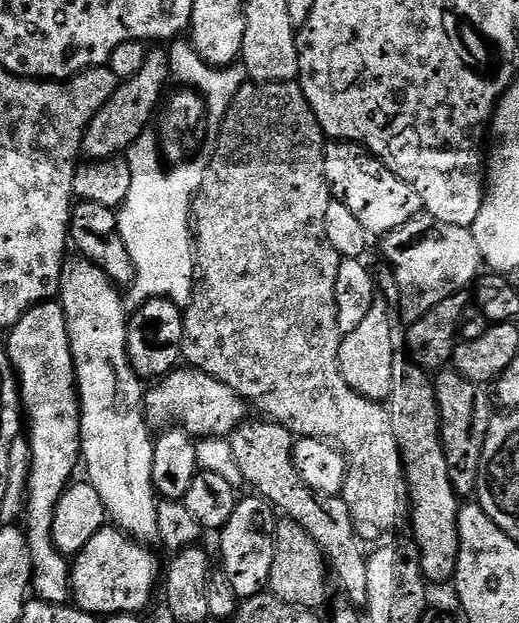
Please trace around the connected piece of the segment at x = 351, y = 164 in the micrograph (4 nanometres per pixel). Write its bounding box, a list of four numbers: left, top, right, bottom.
[324,140,423,236]

